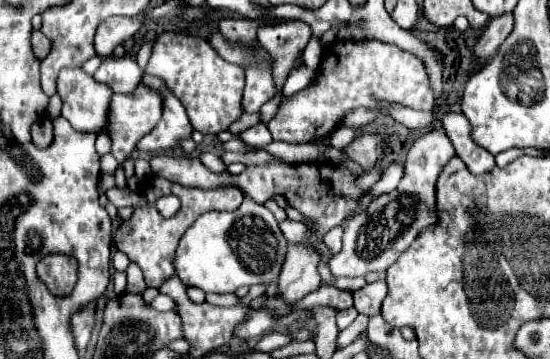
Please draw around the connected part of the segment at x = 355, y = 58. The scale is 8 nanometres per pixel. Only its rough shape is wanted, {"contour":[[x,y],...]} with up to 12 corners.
{"contour":[[380,40],[334,42],[284,98],[275,141],[328,136],[376,100],[432,110],[424,60]]}

